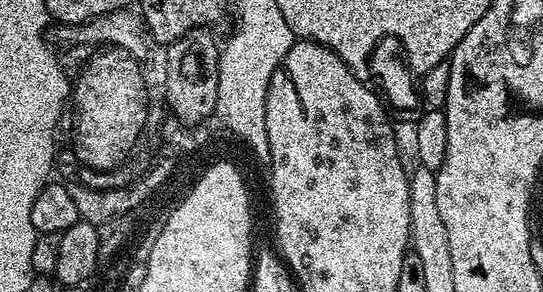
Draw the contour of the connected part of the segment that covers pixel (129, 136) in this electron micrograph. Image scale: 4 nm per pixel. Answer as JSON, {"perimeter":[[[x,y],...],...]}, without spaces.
{"perimeter":[[[119,47],[99,49],[83,67],[83,72],[73,79],[73,107],[75,103],[75,155],[87,167],[98,173],[120,168],[122,163],[136,150],[140,135],[146,125],[149,94],[147,79],[140,60],[133,58]]]}

